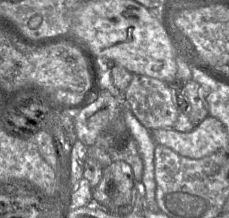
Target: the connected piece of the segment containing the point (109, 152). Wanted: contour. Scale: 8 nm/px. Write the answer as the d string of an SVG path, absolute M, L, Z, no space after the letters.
M116 118L97 138L92 146L88 147L88 158L96 160L103 168L116 161L124 161L130 165L135 182L142 181L143 161L139 155L137 143L125 125L124 118Z

